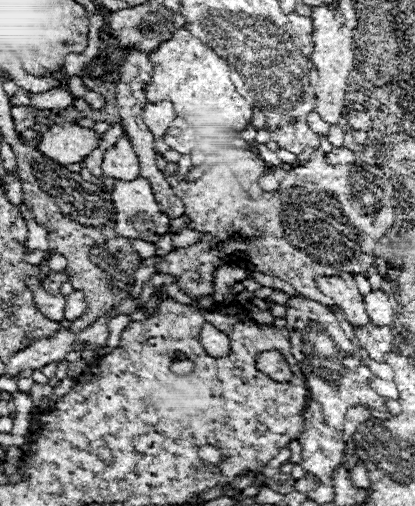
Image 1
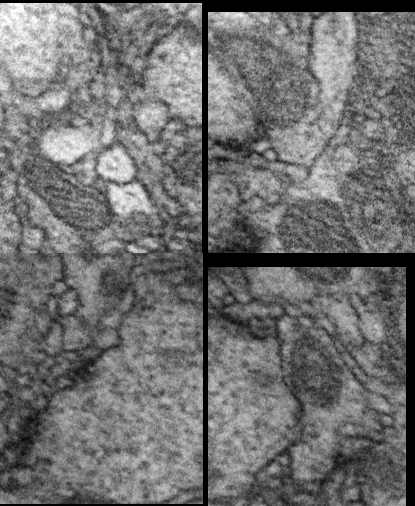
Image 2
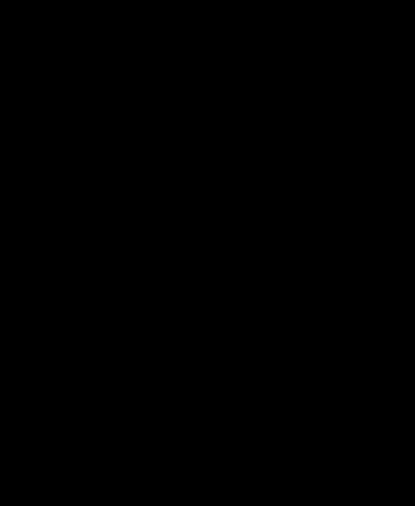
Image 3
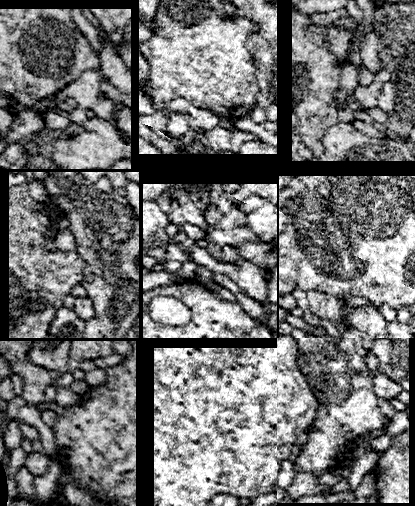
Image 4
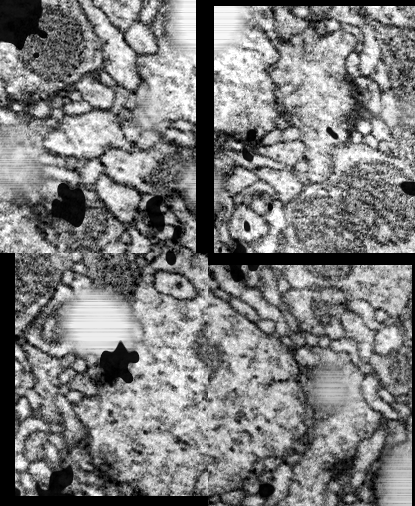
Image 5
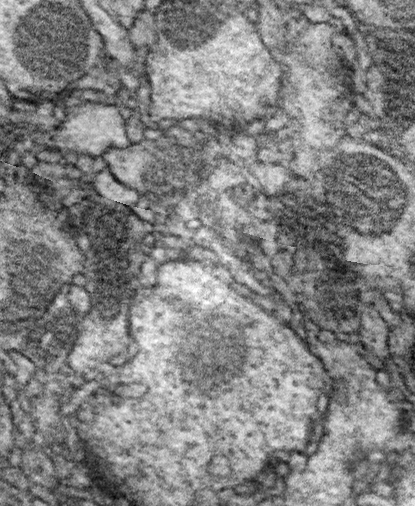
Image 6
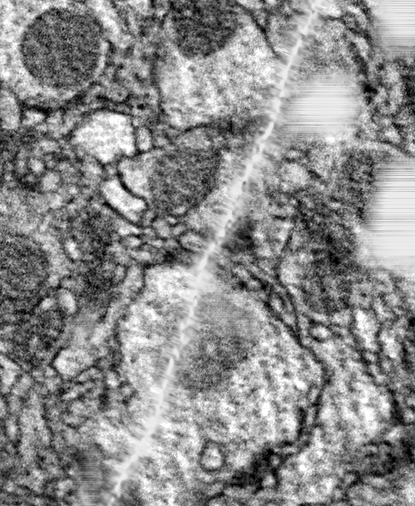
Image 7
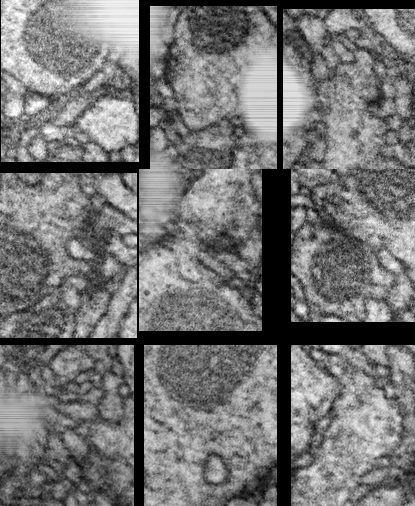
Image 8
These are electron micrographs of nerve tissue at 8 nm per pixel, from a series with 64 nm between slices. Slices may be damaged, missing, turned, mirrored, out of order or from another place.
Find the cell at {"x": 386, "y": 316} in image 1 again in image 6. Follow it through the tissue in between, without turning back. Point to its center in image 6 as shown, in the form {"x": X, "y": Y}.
{"x": 400, "y": 340}

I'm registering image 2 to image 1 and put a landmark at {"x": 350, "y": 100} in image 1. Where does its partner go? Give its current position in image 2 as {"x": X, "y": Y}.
{"x": 350, "y": 112}

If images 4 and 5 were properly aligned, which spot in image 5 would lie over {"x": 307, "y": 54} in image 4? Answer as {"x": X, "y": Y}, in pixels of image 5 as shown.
{"x": 307, "y": 72}

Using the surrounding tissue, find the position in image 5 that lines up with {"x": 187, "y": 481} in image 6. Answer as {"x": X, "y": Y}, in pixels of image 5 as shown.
{"x": 191, "y": 468}

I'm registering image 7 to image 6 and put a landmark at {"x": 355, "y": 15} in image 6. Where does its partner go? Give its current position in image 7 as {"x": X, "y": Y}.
{"x": 368, "y": 11}

